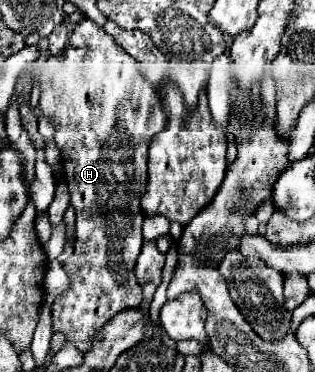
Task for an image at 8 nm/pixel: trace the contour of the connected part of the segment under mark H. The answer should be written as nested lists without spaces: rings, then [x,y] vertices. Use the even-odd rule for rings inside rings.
[[[89,18],[75,24],[61,56],[49,56],[39,84],[39,106],[55,122],[55,144],[61,150],[71,206],[77,212],[73,256],[63,264],[71,284],[69,292],[51,306],[53,332],[63,332],[73,346],[87,352],[89,338],[99,334],[117,312],[135,308],[143,300],[133,266],[143,244],[141,198],[147,186],[147,148],[151,136],[165,128],[167,116],[159,88]]]

